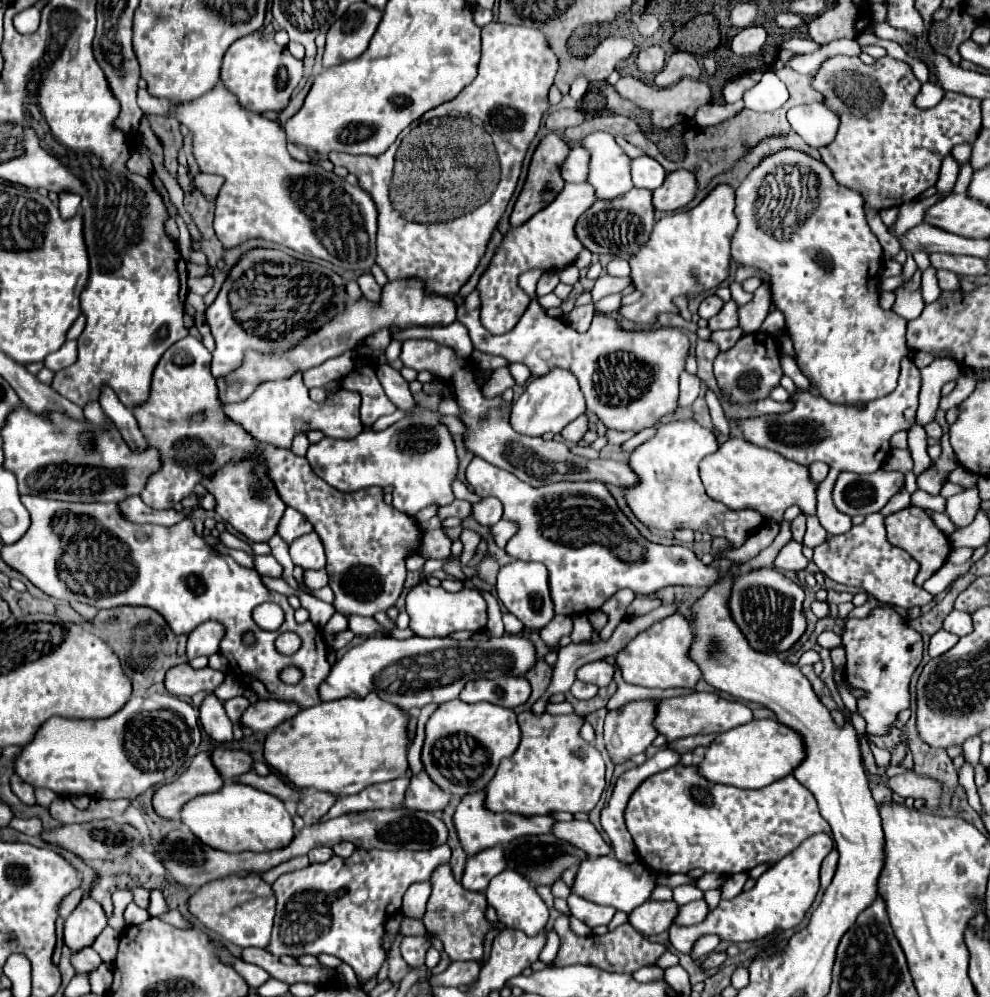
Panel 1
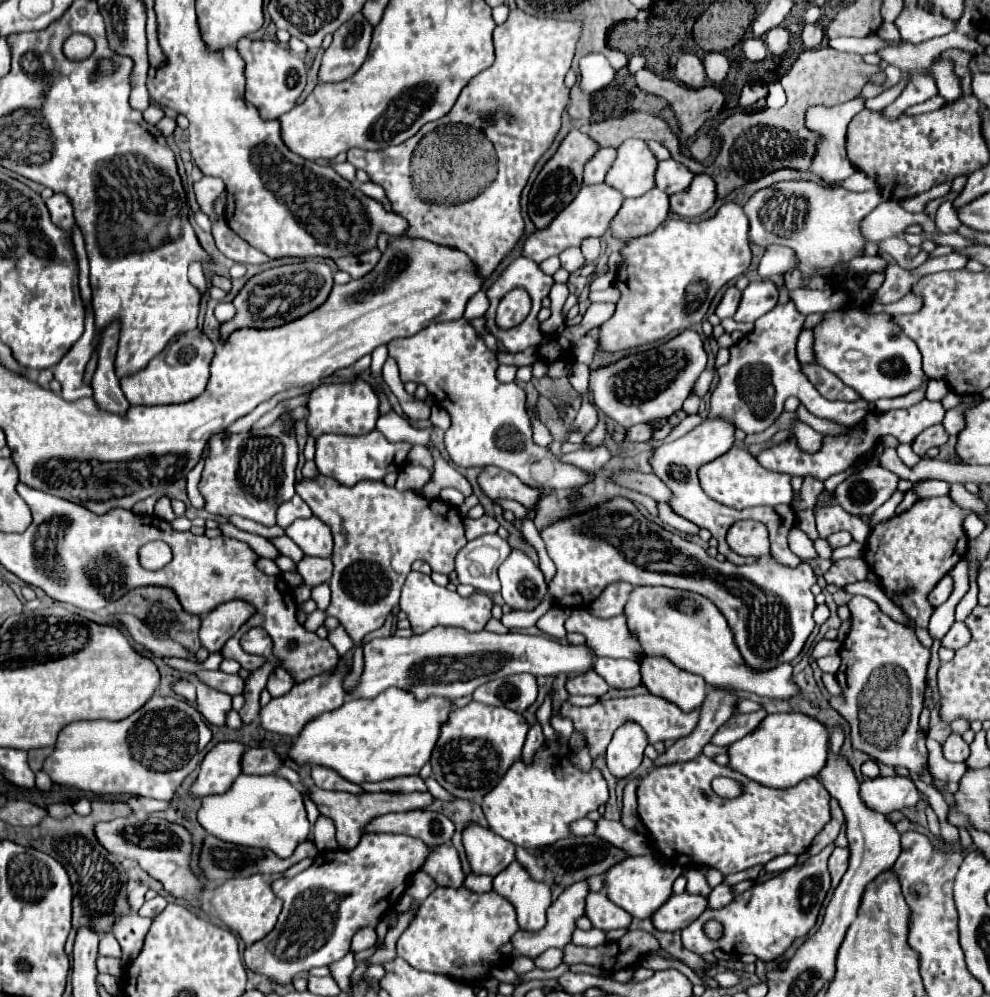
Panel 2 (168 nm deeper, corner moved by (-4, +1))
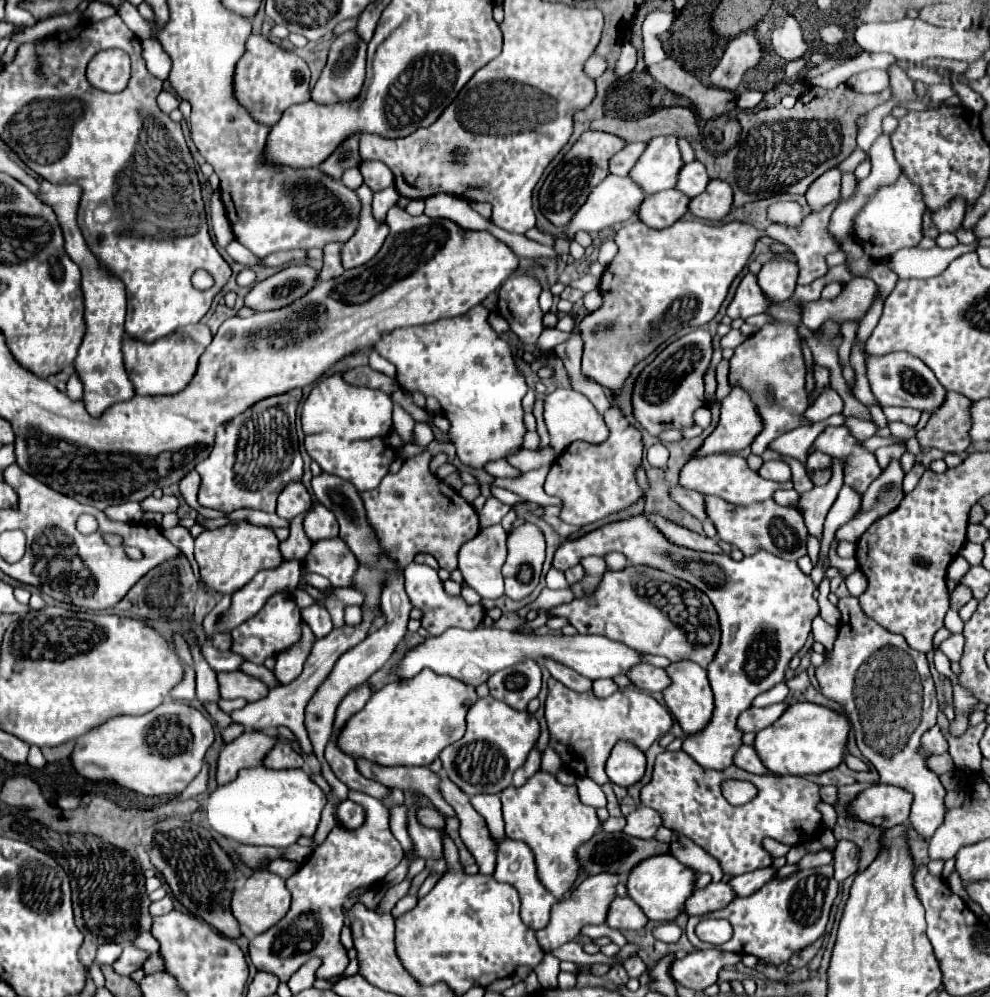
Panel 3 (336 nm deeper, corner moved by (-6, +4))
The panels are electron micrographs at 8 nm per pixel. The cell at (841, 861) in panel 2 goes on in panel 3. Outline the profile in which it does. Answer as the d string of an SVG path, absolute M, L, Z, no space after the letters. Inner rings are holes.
M837 841L837 847L833 851L833 865L835 865L835 879L843 883L849 875L857 873L859 867L859 849L851 841Z

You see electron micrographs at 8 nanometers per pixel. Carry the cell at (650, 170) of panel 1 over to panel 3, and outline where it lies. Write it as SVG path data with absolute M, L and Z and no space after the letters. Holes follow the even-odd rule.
M693 161L693 163L687 163L681 169L679 181L677 181L677 189L683 191L689 197L695 197L695 195L701 195L707 189L707 183L709 181L711 179L707 177L705 165L699 163L699 161Z

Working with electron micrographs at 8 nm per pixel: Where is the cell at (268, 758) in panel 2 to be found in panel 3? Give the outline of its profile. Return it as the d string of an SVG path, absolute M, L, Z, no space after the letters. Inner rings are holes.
M281 741L277 743L269 755L265 757L263 761L265 767L271 767L271 769L289 769L289 767L303 767L303 757L287 743L287 741Z

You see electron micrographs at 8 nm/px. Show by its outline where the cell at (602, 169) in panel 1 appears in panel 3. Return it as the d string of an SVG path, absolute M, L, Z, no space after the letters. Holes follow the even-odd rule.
M669 135L669 137L655 137L649 141L645 153L641 155L641 159L637 161L637 165L633 167L633 171L629 173L631 179L647 193L659 193L659 191L665 191L665 189L673 189L677 185L677 175L679 171L683 169L683 159L681 159L681 151L679 151L679 145L677 145L679 137L675 135Z

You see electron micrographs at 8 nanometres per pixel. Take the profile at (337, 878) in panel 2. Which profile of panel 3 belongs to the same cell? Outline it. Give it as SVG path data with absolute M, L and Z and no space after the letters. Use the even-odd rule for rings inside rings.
M349 791L349 799L365 809L365 823L357 831L349 831L345 827L333 827L329 831L327 839L313 849L305 865L287 879L287 889L293 897L289 913L275 927L251 939L249 951L253 965L275 973L281 981L287 981L315 955L323 959L323 967L317 971L319 979L343 975L349 959L347 949L339 941L339 933L345 921L343 905L347 895L357 887L379 885L401 861L401 845L389 829L389 813L381 801L361 791Z

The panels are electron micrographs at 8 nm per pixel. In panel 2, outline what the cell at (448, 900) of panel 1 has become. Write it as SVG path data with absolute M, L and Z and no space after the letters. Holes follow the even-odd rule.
M453 846L435 848L435 852L427 858L423 872L427 872L437 886L445 886L445 888L463 886L463 880L465 880L459 854Z

